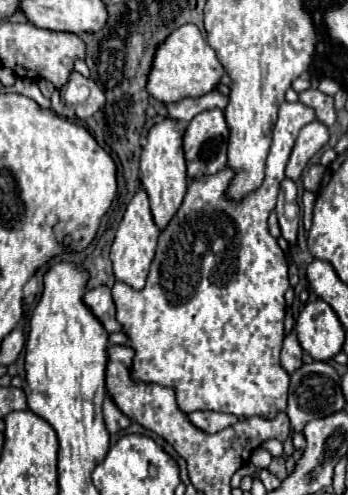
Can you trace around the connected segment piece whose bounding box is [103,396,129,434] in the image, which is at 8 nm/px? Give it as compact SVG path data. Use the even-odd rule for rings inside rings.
M107 396L105 402L103 402L103 414L105 414L107 430L111 434L115 434L115 432L119 432L119 430L123 430L123 428L129 426L129 418L115 406L115 402L111 400L111 396Z

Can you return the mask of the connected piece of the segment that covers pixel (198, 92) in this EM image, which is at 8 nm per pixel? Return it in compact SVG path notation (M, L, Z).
M183 24L155 50L155 60L147 78L147 92L159 102L177 102L187 96L197 98L215 90L223 74L225 70L217 60L215 50L205 42L199 28L195 24Z

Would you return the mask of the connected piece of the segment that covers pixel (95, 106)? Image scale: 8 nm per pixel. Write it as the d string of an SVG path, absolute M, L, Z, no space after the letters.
M73 72L67 86L59 92L65 104L75 108L75 116L81 120L93 116L105 104L105 94L97 88L97 84L91 78L83 78L79 72Z

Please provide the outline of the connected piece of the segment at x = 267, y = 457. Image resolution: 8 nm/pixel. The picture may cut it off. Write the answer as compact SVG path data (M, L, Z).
M259 448L259 450L253 452L253 456L251 456L249 462L257 468L257 474L259 474L263 468L269 468L269 464L271 464L271 454L269 454L265 448Z

